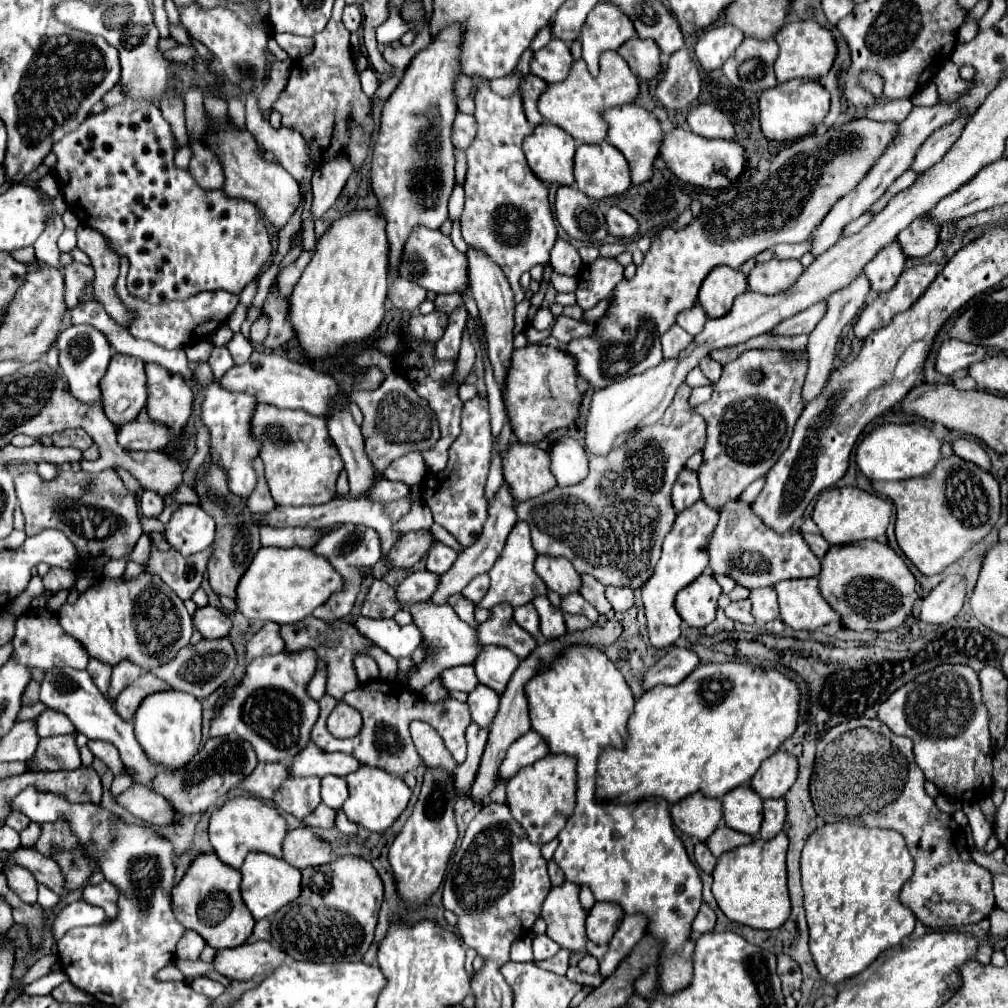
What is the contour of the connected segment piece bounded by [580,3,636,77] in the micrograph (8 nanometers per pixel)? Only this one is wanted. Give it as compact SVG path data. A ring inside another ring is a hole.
M596 5L588 15L580 43L582 43L582 59L588 65L588 71L596 77L598 75L598 59L606 51L618 51L622 43L636 37L636 31L628 17L612 5Z

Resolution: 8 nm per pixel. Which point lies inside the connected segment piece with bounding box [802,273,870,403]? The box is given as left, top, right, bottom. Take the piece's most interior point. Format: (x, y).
(842, 306)

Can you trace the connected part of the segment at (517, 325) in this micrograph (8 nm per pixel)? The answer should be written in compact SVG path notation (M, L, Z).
M524 299L520 305L516 305L514 313L514 335L518 335L526 323L528 323L528 309L530 309L530 299Z

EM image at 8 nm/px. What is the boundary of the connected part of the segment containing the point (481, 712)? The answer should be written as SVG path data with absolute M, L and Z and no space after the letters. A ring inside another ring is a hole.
M478 683L476 689L468 693L468 707L472 713L472 721L478 725L490 725L496 715L498 701L500 701L500 695L496 691Z

